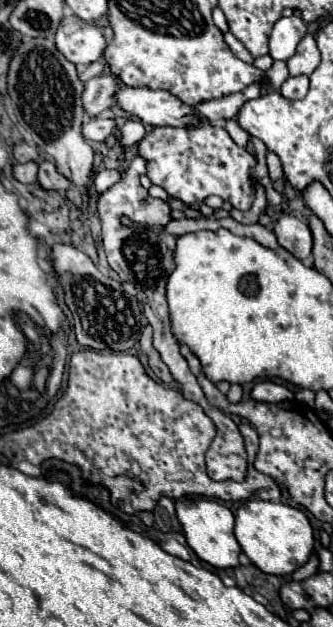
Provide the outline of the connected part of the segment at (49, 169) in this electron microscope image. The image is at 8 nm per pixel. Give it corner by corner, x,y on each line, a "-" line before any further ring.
42,161
42,163
40,163
38,183
40,183
44,189
58,189
58,191
66,191
68,187
72,187
72,181
66,179
66,177
56,169
56,163
52,163
52,161

